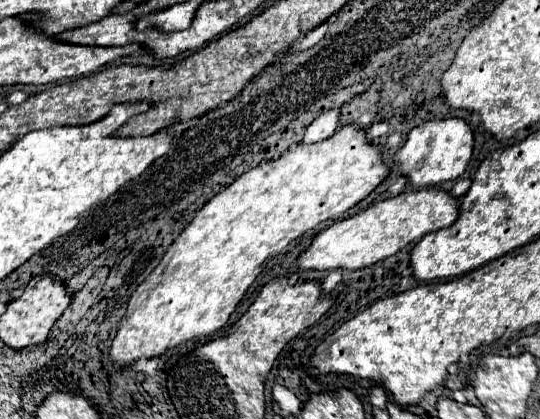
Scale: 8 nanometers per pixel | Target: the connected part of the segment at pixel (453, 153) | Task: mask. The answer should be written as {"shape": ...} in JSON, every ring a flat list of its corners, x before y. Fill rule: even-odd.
{"shape":[[433,119,413,127,403,147,393,155,399,173,409,179,411,189,435,187,463,175,473,153,473,131,463,119]]}

